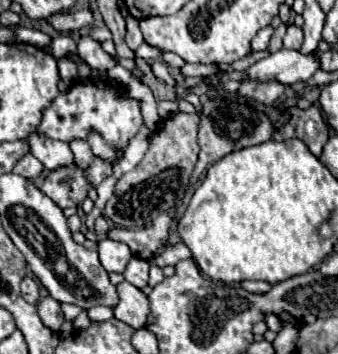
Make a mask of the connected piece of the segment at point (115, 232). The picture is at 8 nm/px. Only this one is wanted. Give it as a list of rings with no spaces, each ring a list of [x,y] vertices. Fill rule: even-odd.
[[[166,211],[152,223],[152,227],[146,227],[146,229],[140,229],[140,231],[116,227],[108,233],[108,237],[126,243],[136,257],[148,259],[148,257],[152,257],[154,249],[158,249],[160,245],[164,245],[168,241],[170,221],[172,221],[172,211]]]

